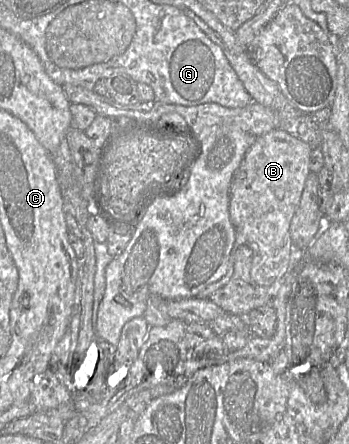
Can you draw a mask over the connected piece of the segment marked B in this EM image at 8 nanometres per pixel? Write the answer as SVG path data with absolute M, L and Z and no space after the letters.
M281 129L257 136L231 180L229 214L235 228L235 243L229 256L227 273L218 281L209 284L196 297L209 299L230 281L234 269L230 269L229 265L231 259L235 258L237 247L242 245L252 250L250 276L261 286L270 286L276 280L282 279L292 268L297 252L302 250L296 250L292 243L290 225L311 172L311 151L310 145Z

